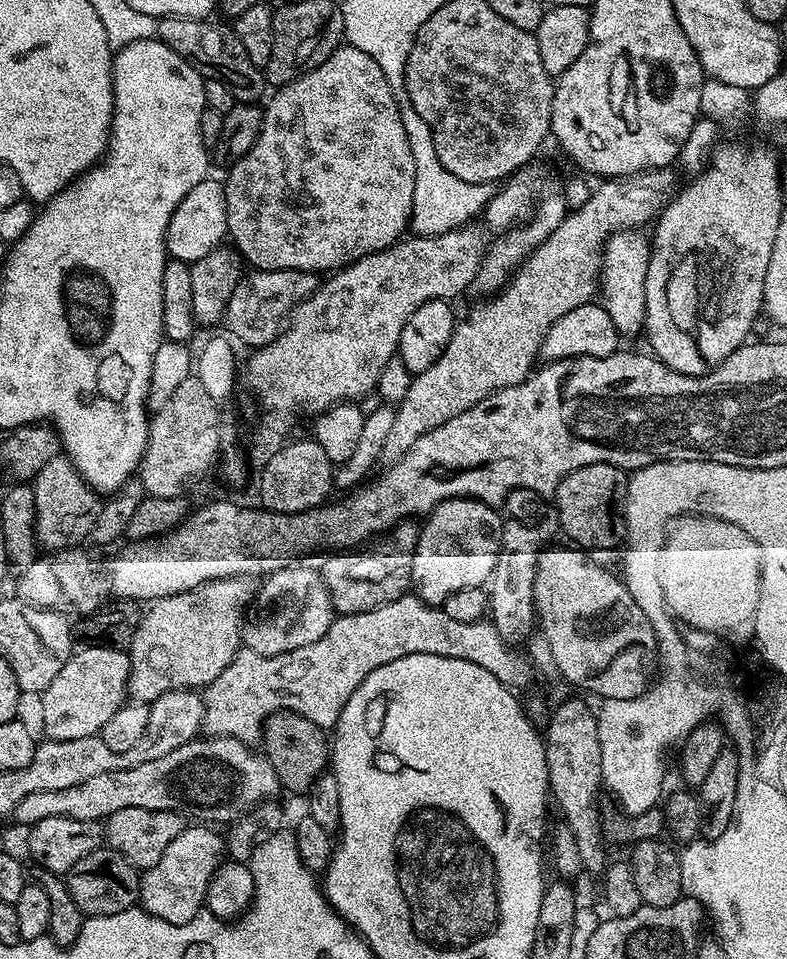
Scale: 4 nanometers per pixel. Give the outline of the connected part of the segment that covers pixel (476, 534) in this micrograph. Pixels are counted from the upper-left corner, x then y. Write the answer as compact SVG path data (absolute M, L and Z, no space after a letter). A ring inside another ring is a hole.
M459 496L442 502L428 513L420 524L412 567L412 588L425 604L442 606L450 594L458 594L458 590L467 588L479 588L491 581L504 533L502 519L496 512L499 511L493 505Z

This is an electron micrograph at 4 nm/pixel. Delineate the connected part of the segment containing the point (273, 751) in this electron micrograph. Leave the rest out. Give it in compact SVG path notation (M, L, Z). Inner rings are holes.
M279 711L264 722L262 737L263 755L267 756L274 774L280 780L281 789L307 793L330 764L330 740L325 729L320 728L310 718L302 718L293 712Z

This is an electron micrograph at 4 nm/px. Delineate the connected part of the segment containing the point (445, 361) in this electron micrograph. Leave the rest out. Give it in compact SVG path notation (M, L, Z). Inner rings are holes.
M653 170L650 172L642 172L638 176L608 178L603 182L597 183L600 185L598 185L597 188L593 187L591 189L588 201L586 201L581 208L569 211L567 215L565 215L563 222L519 264L516 271L512 273L508 283L499 289L498 294L492 294L484 298L481 304L474 305L465 316L462 316L462 319L456 325L450 342L446 342L446 350L442 350L442 358L438 358L438 362L434 362L434 366L430 366L430 370L422 370L421 372L415 373L415 375L412 376L409 389L406 391L406 396L402 398L399 404L395 405L394 427L391 428L390 435L386 437L386 446L384 447L383 459L385 461L395 462L400 460L406 454L406 450L410 450L410 446L414 446L414 442L418 442L418 438L422 438L422 434L434 430L434 426L442 426L442 422L450 422L450 418L458 418L458 414L462 414L462 410L470 410L470 406L482 402L482 398L486 398L490 394L494 394L503 388L521 384L521 382L530 375L534 365L537 363L535 360L538 360L540 356L540 347L546 338L546 330L550 330L550 326L554 326L554 322L558 322L558 318L562 318L562 314L570 314L570 310L574 310L583 304L593 303L593 301L597 299L598 285L600 282L600 265L604 255L604 245L608 237L614 232L640 230L645 227L643 224L649 223L648 225L651 225L653 221L659 217L660 213L664 211L664 205L673 199L674 187L672 188L672 176L670 173L671 171L668 170Z

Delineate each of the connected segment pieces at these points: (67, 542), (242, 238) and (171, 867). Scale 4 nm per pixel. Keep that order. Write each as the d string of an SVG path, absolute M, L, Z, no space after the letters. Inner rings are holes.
M67 456L50 458L34 481L36 489L36 542L48 552L83 545L91 537L94 522L98 520L101 497L89 488Z
M344 42L334 50L334 54L330 54L330 58L326 58L326 62L322 62L322 66L310 70L310 74L302 74L302 78L294 82L279 85L273 92L276 93L273 96L271 93L267 97L262 108L264 121L262 130L258 134L258 142L254 142L250 151L229 167L232 169L228 172L228 180L223 181L228 236L236 251L247 263L248 260L252 263L253 269L261 272L298 270L313 274L321 274L320 272L328 274L397 243L409 231L412 218L414 153L410 151L410 138L406 138L406 126L402 126L402 114L390 90L390 82L386 82L386 74L382 74L382 66L378 66L378 62L370 58L370 54L358 50L353 44Z
M185 826L182 834L162 850L162 858L154 862L140 878L139 907L151 916L171 924L190 922L205 907L207 887L211 876L218 870L226 856L226 840L215 827Z

